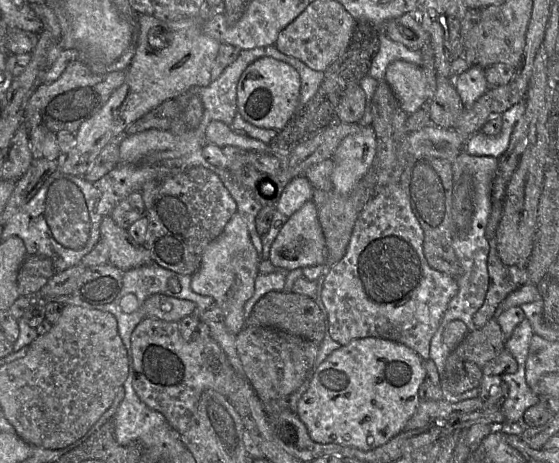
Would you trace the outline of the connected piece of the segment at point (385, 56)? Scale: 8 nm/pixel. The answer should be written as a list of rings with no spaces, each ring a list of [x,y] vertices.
[[[377,34],[379,51],[372,58],[371,67],[367,76],[377,82],[384,81],[388,66],[395,61],[405,61],[421,67],[423,60],[420,52],[412,51],[403,44],[389,39],[385,34]]]

